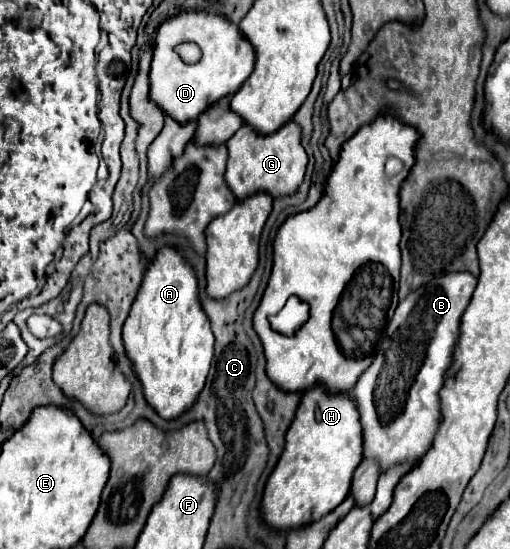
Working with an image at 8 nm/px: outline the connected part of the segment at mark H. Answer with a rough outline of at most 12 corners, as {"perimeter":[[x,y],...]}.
{"perimeter":[[303,392],[261,516],[339,506],[363,458],[355,398]]}

